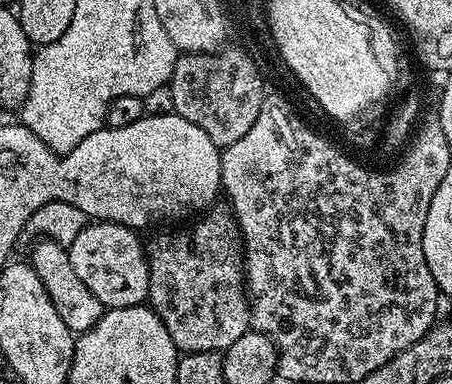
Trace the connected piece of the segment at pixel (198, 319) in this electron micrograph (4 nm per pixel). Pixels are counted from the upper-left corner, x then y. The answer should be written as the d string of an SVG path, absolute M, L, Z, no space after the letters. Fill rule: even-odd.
M211 209L203 213L193 224L185 228L174 228L171 234L158 232L146 246L146 259L150 275L148 276L148 305L160 316L172 344L182 354L192 352L225 352L246 330L251 329L248 295L244 289L244 266L234 255L236 250L236 230L232 225L229 209Z

